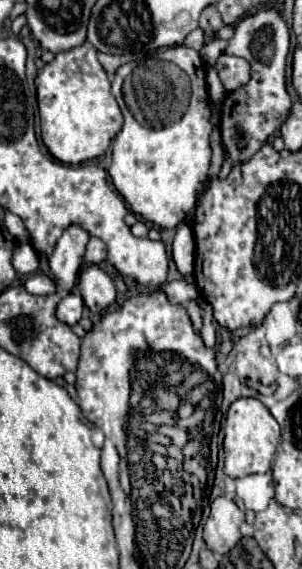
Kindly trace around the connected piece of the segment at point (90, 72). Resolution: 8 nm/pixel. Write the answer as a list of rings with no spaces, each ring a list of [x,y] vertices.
[[[89,41],[65,53],[57,53],[55,59],[39,71],[35,85],[41,137],[55,159],[67,165],[79,165],[107,151],[111,139],[123,125],[123,115],[111,93],[107,73],[97,61],[97,49]]]

